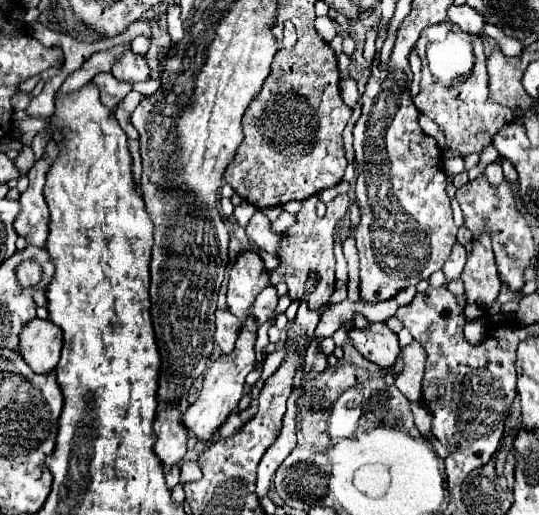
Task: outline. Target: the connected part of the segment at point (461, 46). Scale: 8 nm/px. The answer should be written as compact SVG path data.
M441 22L421 32L417 52L423 62L421 90L415 96L417 110L441 126L447 148L463 158L471 152L481 154L481 150L491 144L493 134L513 120L511 108L499 106L487 98L487 70L481 36L467 34L453 22Z

